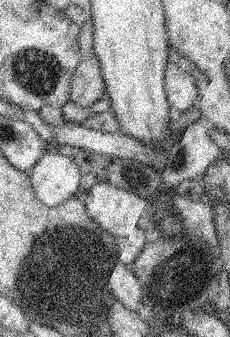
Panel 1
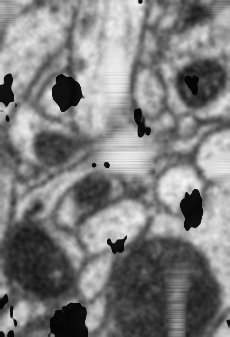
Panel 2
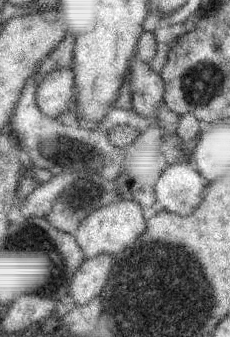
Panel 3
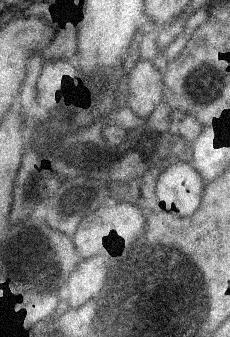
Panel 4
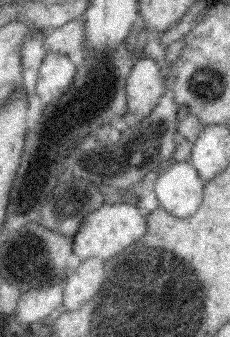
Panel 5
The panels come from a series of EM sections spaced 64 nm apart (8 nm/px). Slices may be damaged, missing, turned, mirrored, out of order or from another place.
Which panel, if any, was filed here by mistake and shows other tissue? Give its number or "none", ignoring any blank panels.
none

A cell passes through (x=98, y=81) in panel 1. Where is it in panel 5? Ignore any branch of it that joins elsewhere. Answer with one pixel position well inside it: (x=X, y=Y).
(x=146, y=86)

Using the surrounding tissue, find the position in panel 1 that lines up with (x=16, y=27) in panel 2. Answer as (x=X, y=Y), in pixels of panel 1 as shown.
(x=220, y=16)

